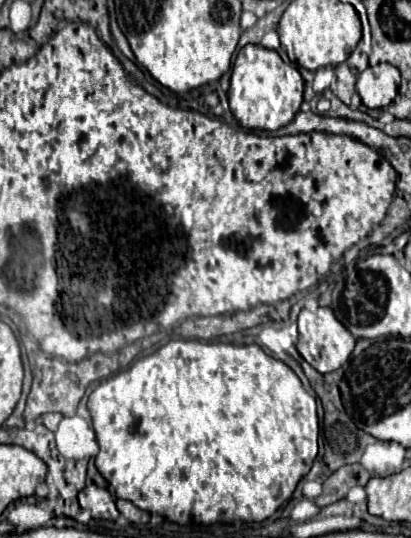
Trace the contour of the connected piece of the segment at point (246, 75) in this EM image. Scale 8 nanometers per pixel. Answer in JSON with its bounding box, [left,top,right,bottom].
[228,45,302,131]

